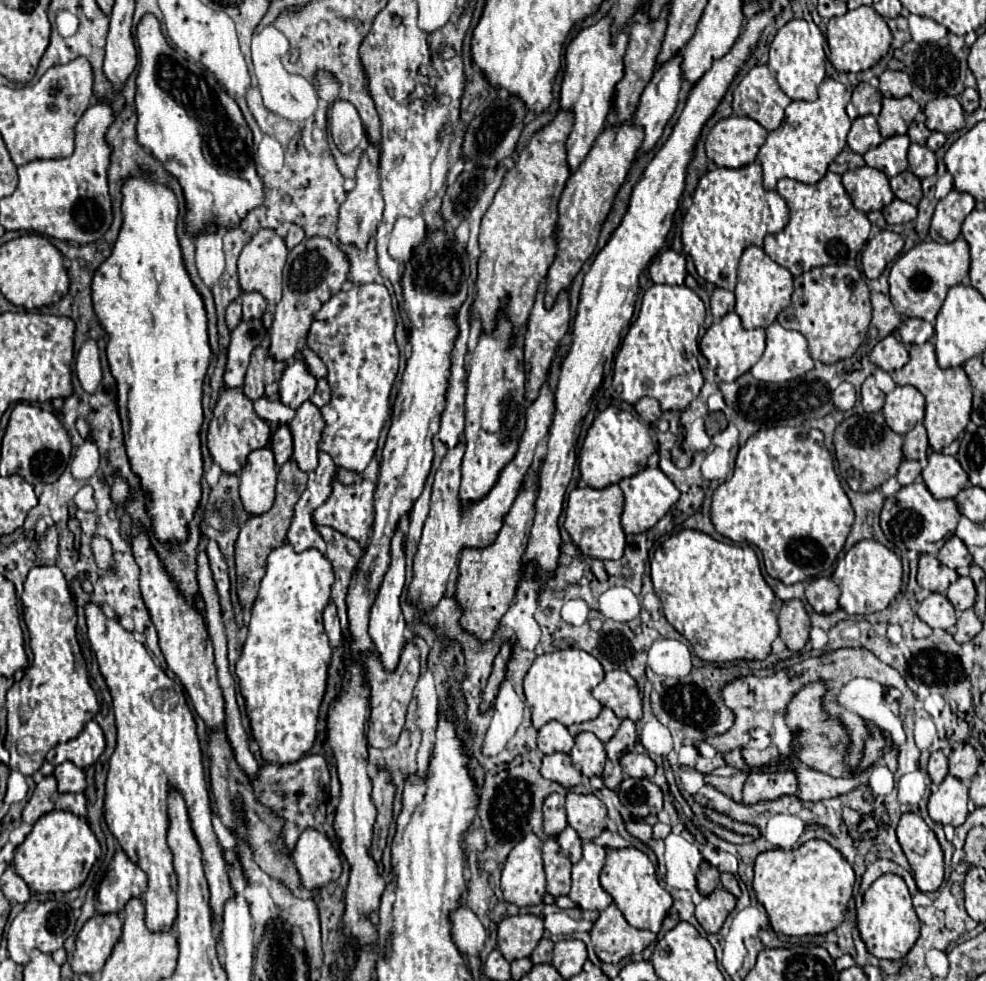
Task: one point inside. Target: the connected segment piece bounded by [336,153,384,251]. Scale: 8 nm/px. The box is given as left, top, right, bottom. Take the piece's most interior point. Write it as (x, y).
(361, 213)

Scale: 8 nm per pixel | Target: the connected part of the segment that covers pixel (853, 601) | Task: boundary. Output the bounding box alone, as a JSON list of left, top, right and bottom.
[832,539,902,615]

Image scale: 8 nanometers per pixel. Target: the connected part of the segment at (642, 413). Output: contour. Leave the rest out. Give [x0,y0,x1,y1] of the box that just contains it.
[636,397,662,423]

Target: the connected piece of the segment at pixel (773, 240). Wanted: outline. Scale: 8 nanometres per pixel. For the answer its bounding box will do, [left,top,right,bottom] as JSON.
[764,173,870,275]

